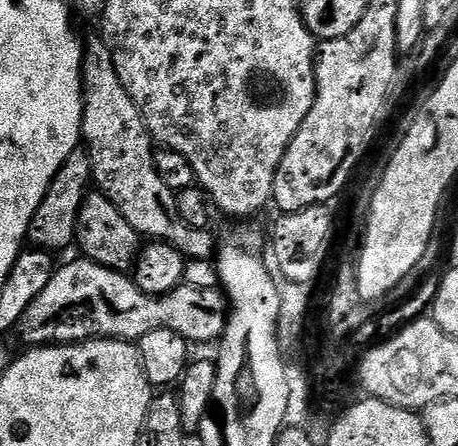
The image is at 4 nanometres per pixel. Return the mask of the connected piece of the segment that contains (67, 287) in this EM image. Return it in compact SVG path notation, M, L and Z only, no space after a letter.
M77 257L71 263L66 263L57 268L52 277L52 281L48 281L48 285L44 285L44 293L40 293L40 297L36 297L36 301L32 301L32 305L28 305L28 309L24 313L22 320L18 322L16 335L19 335L27 344L27 348L33 349L36 347L44 347L47 345L57 345L60 343L82 343L85 339L124 339L127 341L140 341L148 333L152 333L156 329L172 329L172 333L180 333L180 337L184 337L191 344L194 343L210 343L221 340L221 337L226 332L227 320L230 313L230 304L223 292L218 287L212 289L196 289L196 285L188 285L182 282L176 289L172 289L163 295L149 295L144 293L144 289L140 289L133 281L129 274L116 271L112 268L106 268L102 264L94 263L93 260L85 257Z

